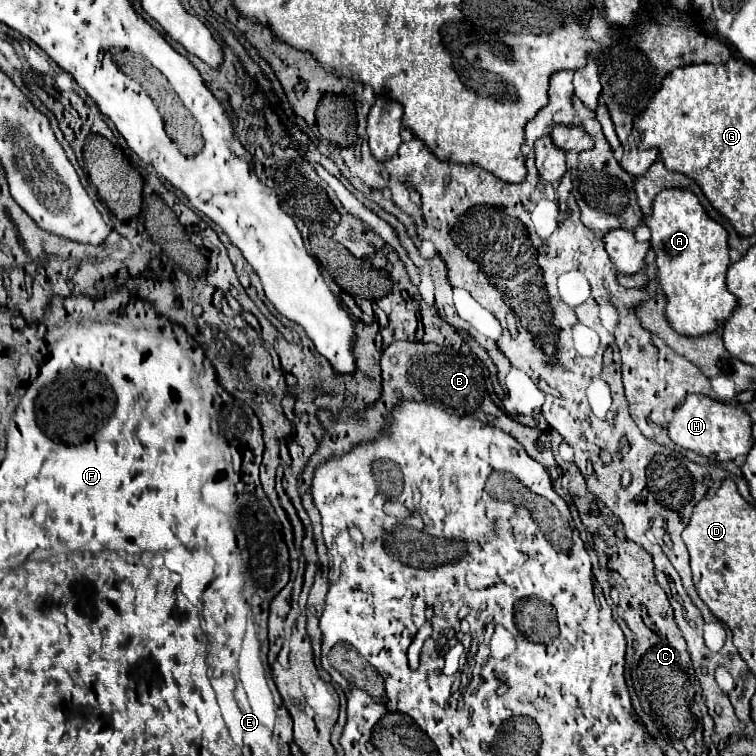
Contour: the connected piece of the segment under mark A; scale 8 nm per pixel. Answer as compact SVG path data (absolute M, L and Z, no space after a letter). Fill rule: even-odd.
M665 188L665 192L657 194L647 226L651 228L651 248L657 256L655 264L661 276L663 292L667 296L667 318L673 330L685 336L703 336L713 330L719 330L725 324L725 320L731 316L733 308L737 306L737 298L729 292L725 284L725 272L731 264L727 230L719 222L709 218L699 198L687 188Z

